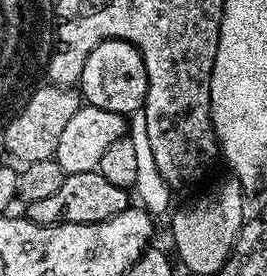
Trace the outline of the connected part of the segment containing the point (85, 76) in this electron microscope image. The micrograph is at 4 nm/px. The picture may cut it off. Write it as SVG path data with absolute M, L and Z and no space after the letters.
M113 38L96 44L96 48L88 52L88 60L84 60L84 68L80 72L76 86L85 105L104 108L106 112L134 116L146 104L148 72L144 68L140 52L131 42Z

